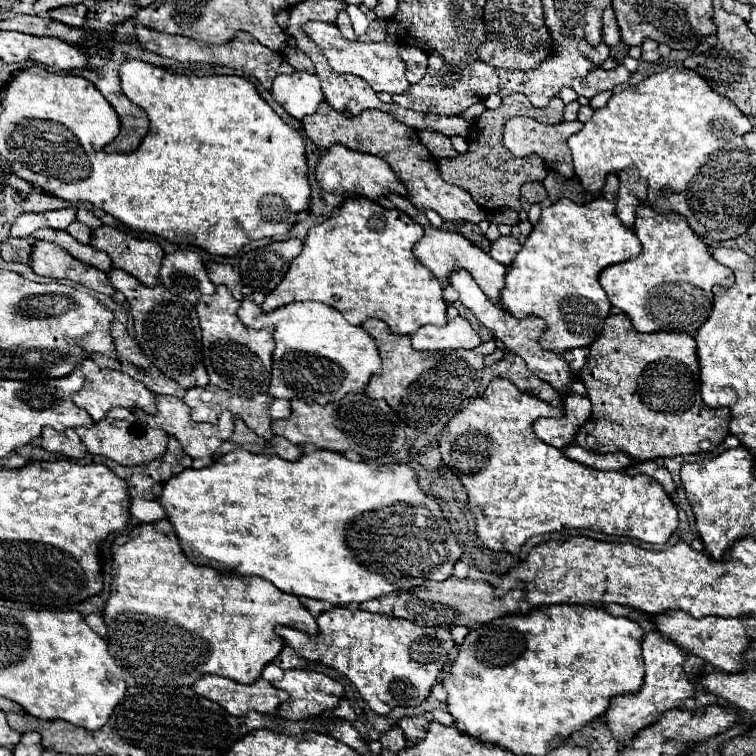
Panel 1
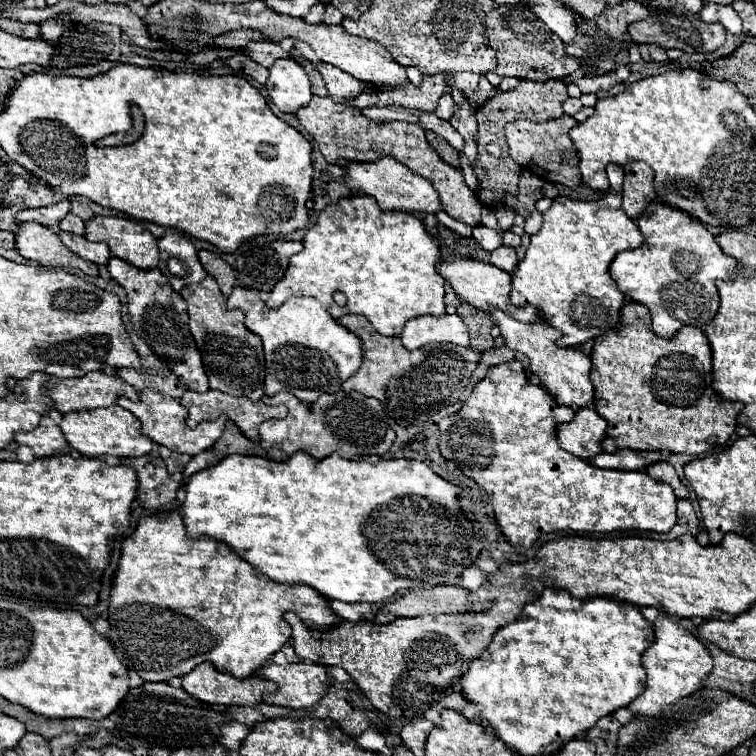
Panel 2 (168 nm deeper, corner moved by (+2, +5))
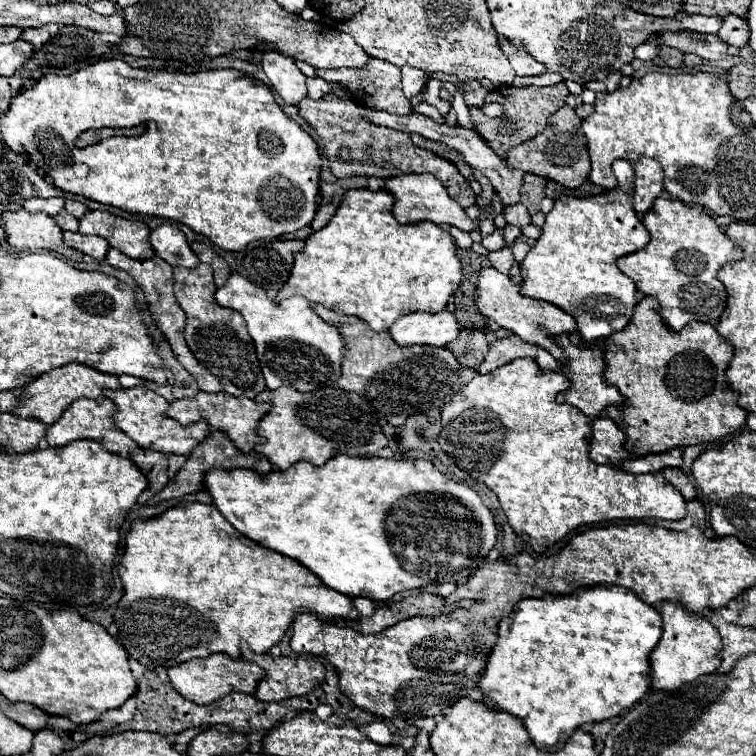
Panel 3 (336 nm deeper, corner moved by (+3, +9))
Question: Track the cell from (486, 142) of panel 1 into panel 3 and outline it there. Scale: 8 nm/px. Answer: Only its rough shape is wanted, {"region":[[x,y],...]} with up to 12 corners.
{"region":[[564,81],[550,87],[500,87],[486,103],[504,117],[470,107],[478,133],[506,159],[564,107]]}

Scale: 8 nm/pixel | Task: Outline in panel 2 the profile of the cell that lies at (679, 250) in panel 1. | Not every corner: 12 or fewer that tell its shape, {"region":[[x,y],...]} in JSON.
{"region":[[659,201],[611,277],[657,335],[705,329],[737,259]]}

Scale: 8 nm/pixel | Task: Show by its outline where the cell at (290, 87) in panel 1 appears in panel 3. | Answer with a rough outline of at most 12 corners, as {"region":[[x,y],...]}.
{"region":[[266,51],[262,69],[284,103],[306,97],[306,75],[286,53]]}

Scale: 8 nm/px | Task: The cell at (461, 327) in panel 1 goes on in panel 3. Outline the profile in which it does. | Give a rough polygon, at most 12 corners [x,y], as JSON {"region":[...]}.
{"region":[[414,311],[390,327],[398,345],[444,347],[460,333],[450,311]]}

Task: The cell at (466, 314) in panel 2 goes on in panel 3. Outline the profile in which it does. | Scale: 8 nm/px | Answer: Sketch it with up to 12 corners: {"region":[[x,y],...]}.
{"region":[[462,329],[448,345],[460,363],[476,367],[490,349],[490,333]]}

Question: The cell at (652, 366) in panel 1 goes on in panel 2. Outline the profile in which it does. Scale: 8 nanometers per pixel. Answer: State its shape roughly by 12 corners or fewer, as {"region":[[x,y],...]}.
{"region":[[619,323],[591,353],[603,449],[699,455],[745,405],[699,327]]}

